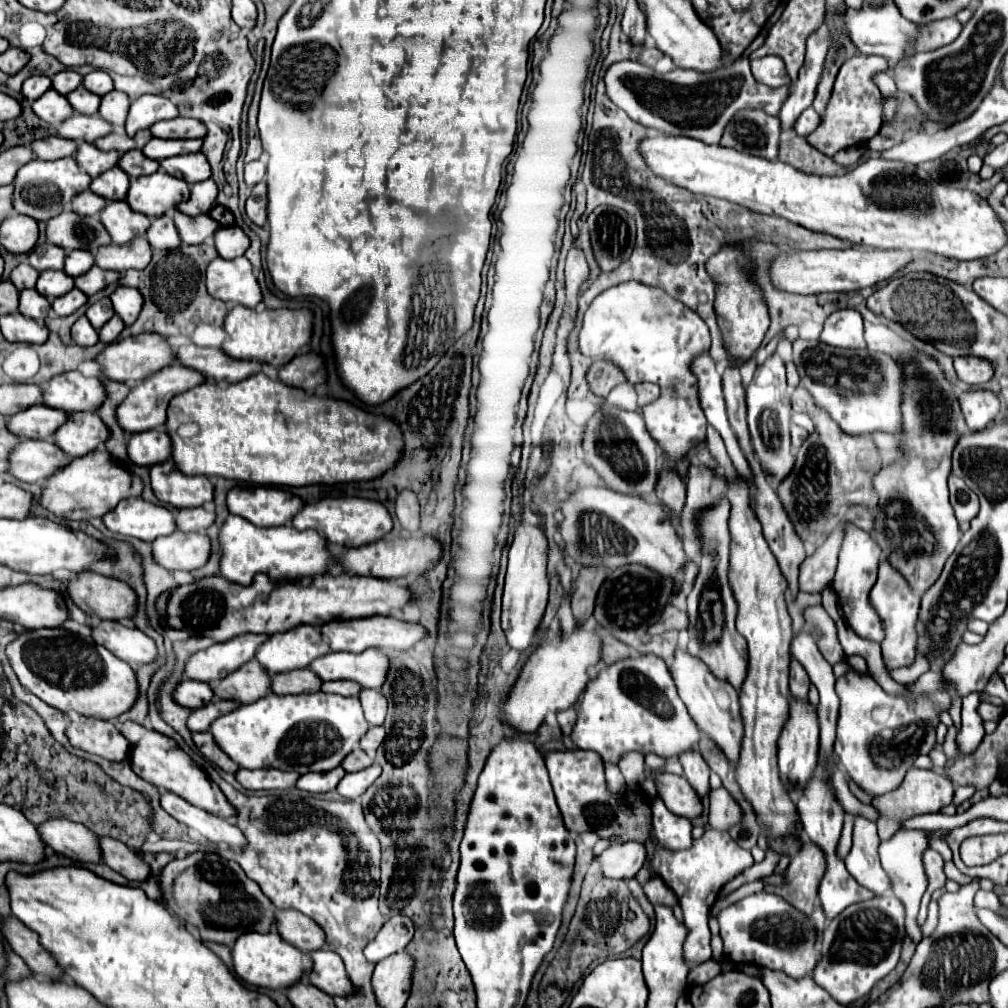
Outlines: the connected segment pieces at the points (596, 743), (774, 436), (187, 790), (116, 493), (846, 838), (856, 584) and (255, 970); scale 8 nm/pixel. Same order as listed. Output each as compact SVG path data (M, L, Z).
M632 655L616 661L614 665L608 665L598 673L596 679L592 679L586 685L586 693L580 697L578 719L572 727L570 739L578 749L592 749L600 753L604 761L618 763L618 759L626 751L640 751L640 753L652 751L666 759L676 757L678 753L692 749L694 743L698 743L700 731L692 721L692 717L688 715L688 709L684 707L682 699L678 697L676 685L670 677L666 663L656 655Z
M778 353L770 355L762 365L756 367L754 379L746 387L748 403L748 427L756 457L766 465L778 479L784 479L794 467L794 453L790 451L790 395L786 391L786 365Z
M126 721L122 723L122 727L118 729L128 741L130 741L130 747L132 747L132 753L130 753L130 765L134 769L136 775L140 775L144 781L160 787L160 789L168 789L176 795L180 795L182 799L186 799L188 803L200 807L200 809L206 809L208 813L212 815L220 815L224 819L234 819L234 807L230 807L230 803L226 801L226 797L222 795L222 791L218 789L216 783L212 783L208 779L208 775L202 771L202 767L198 763L194 763L178 745L174 739L154 731L154 729L148 729L148 727L142 727L138 725L136 721Z
M94 449L84 457L72 459L68 465L64 465L46 479L46 483L42 485L40 505L62 521L90 521L92 517L102 517L104 513L114 509L122 499L140 497L140 493L140 477L122 469L108 451Z
M844 821L842 837L840 837L840 843L838 843L838 853L842 857L846 857L848 851L850 851L850 847L852 847L852 827L854 827L854 821Z
M848 523L846 525L846 537L844 537L840 557L838 557L838 569L836 569L832 585L838 593L840 607L846 615L846 621L854 629L854 633L858 633L864 639L882 643L884 641L882 621L880 621L874 605L870 605L870 589L874 587L874 581L878 575L878 563L880 563L880 549L874 543L874 539L870 537L870 533Z
M276 931L244 933L238 937L238 941L232 945L232 963L240 979L264 989L286 989L292 983L300 981L304 977L302 973L310 969L308 953L302 953L294 945L286 943Z

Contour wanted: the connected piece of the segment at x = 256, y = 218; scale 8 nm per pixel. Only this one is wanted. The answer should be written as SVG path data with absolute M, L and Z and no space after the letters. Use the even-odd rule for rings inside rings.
M262 181L252 189L252 195L246 201L246 215L258 227L266 225L266 203L266 183Z

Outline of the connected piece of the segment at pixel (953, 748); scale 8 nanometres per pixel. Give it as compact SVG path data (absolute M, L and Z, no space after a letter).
M954 725L952 727L948 727L947 735L943 743L943 751L946 757L948 759L953 759L954 761L957 761L960 756L955 741L956 733L957 733L957 729L955 728Z

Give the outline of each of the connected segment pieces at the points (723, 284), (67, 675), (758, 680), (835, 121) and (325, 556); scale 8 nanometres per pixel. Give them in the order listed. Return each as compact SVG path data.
M726 247L706 263L706 269L708 269L710 277L714 277L714 281L718 281L714 307L716 307L716 313L718 313L718 325L720 325L722 335L724 335L726 351L734 357L750 359L752 353L760 347L760 343L764 339L764 333L770 325L770 319L768 319L768 311L766 311L766 305L764 305L762 293L758 291L758 285L750 283L748 275L738 265L740 257L742 255L738 253L738 249Z
M66 629L24 631L10 641L6 657L22 687L64 713L74 711L86 717L110 719L128 711L138 695L134 671L126 661L92 639L84 639Z
M738 479L736 483L728 483L726 497L732 505L730 511L730 533L732 533L732 545L730 545L730 585L734 589L734 597L738 601L738 621L736 627L738 631L746 637L748 641L748 675L742 683L740 689L740 713L744 721L744 737L742 737L742 749L740 749L740 761L736 767L736 781L742 789L742 795L746 801L750 801L758 823L762 829L768 831L768 847L778 853L778 855L792 855L800 851L802 841L798 835L798 811L794 801L790 799L788 791L784 789L780 775L778 775L778 765L776 765L776 743L778 737L784 729L786 719L790 717L790 689L788 689L788 669L790 669L790 641L792 641L792 621L786 609L786 589L788 583L782 577L778 563L774 555L768 549L768 543L762 535L760 521L756 519L750 503L748 503L750 489L748 485Z
M855 55L848 59L836 77L832 97L828 101L826 117L822 125L810 133L806 139L820 153L832 157L842 149L868 143L882 125L882 95L878 85L874 83L874 75L888 71L889 65L885 58L876 55Z
M228 515L220 529L220 575L232 583L250 585L254 573L262 571L274 579L316 575L332 565L332 555L326 549L324 537L318 531L296 531L292 525L282 527L256 527L250 521Z

